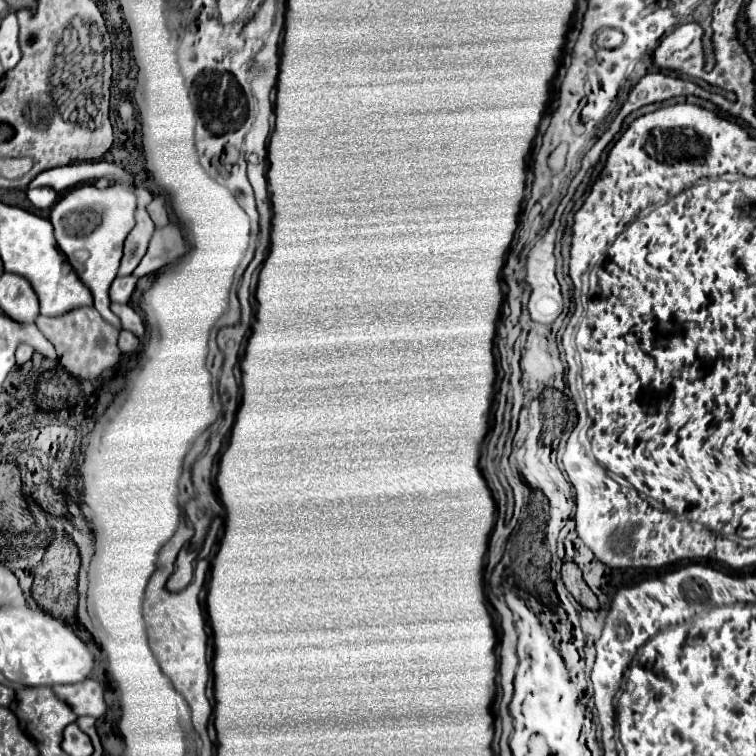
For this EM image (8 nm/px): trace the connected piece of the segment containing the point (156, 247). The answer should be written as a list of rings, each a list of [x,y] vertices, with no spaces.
[[[169,223],[163,229],[155,229],[153,239],[149,243],[149,249],[147,249],[143,261],[139,263],[139,267],[133,271],[133,275],[143,277],[147,273],[159,271],[161,267],[179,259],[185,251],[187,251],[187,247],[185,247],[183,235],[181,235],[177,225]]]

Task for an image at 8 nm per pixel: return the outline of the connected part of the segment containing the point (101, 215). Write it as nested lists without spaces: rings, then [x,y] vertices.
[[[81,185],[71,189],[63,195],[49,213],[49,221],[53,225],[53,235],[59,249],[65,253],[67,261],[79,275],[79,279],[89,287],[93,293],[95,309],[101,317],[119,327],[119,319],[109,309],[109,287],[117,275],[119,261],[123,255],[123,241],[127,233],[133,229],[133,215],[135,215],[137,197],[127,185],[111,185],[107,189],[95,189],[91,185]]]

